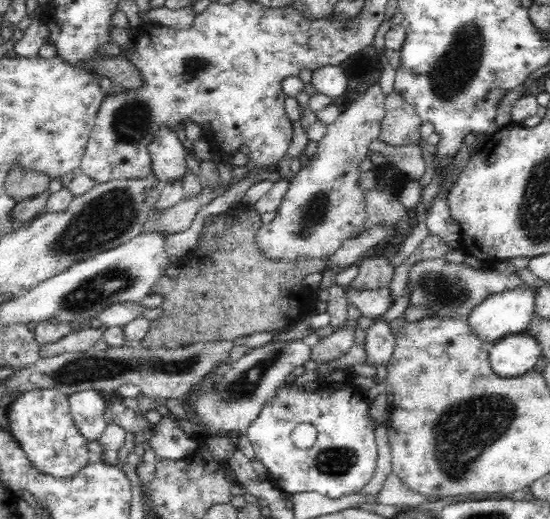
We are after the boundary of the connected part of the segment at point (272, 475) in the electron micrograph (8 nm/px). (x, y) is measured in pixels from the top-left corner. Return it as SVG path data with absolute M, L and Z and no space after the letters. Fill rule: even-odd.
M284 381L261 407L245 434L254 448L255 459L266 467L268 479L276 488L288 495L316 492L338 499L360 492L371 480L377 464L377 423L367 415L367 407L352 383L340 390L322 386L311 390ZM298 423L316 425L317 439L308 449L298 449L292 442L290 433Z

